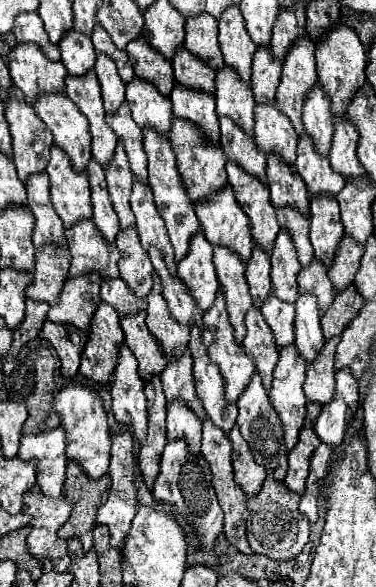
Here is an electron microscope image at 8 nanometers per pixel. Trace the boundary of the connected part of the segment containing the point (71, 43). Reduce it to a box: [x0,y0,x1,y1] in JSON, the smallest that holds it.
[58,31,96,77]

